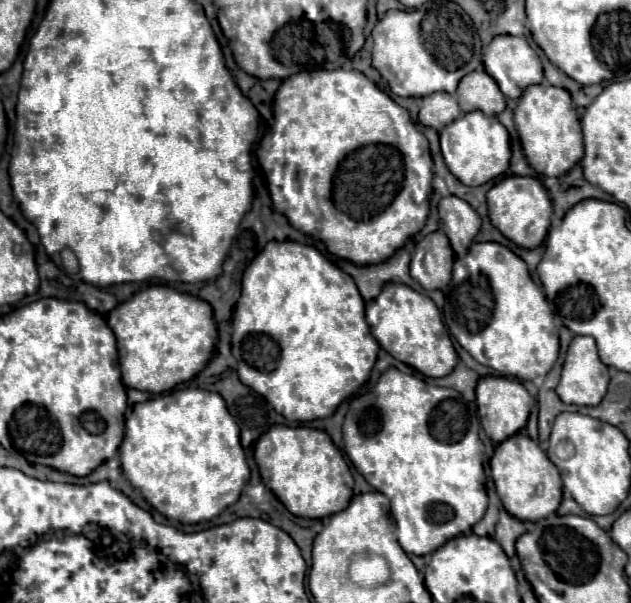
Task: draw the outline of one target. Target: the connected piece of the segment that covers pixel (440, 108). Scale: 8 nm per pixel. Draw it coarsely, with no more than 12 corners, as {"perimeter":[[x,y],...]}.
{"perimeter":[[446,92],[422,98],[418,122],[434,130],[462,114]]}

